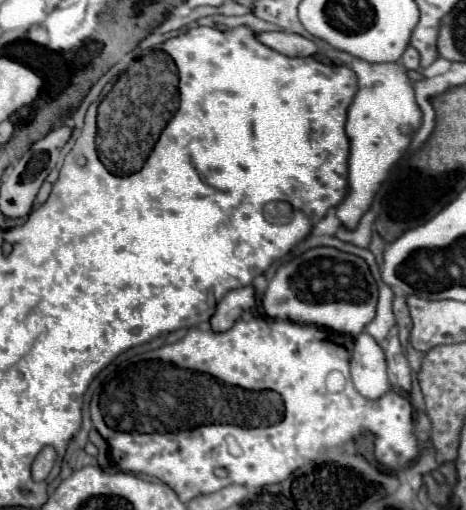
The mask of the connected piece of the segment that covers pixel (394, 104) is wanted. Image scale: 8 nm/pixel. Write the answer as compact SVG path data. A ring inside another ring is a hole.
M353 59L351 69L359 77L359 91L347 113L347 135L351 139L351 157L349 157L349 193L345 201L337 207L339 221L353 229L361 215L369 209L373 195L379 191L381 183L387 179L389 169L401 159L403 151L409 145L411 129L421 125L421 109L415 103L413 87L407 77L407 69L401 63L367 63ZM403 127L409 131L405 133Z

